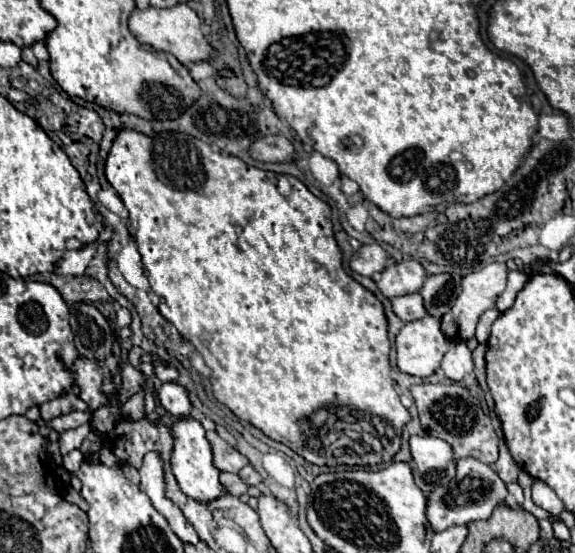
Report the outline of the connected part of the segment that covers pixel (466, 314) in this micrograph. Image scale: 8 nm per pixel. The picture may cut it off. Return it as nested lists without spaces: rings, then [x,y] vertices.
[[[490,263],[484,269],[466,275],[462,279],[462,293],[458,295],[452,309],[442,317],[444,335],[450,337],[450,339],[460,339],[460,341],[468,341],[470,337],[474,337],[474,329],[476,329],[476,323],[478,323],[480,315],[486,309],[496,307],[496,297],[506,287],[506,275],[508,275],[508,269],[506,269],[504,263]]]

